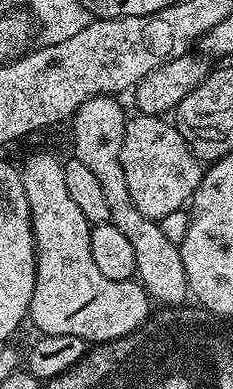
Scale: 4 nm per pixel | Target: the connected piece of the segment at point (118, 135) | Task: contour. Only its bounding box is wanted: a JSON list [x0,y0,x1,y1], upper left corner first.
[68,96,190,306]

